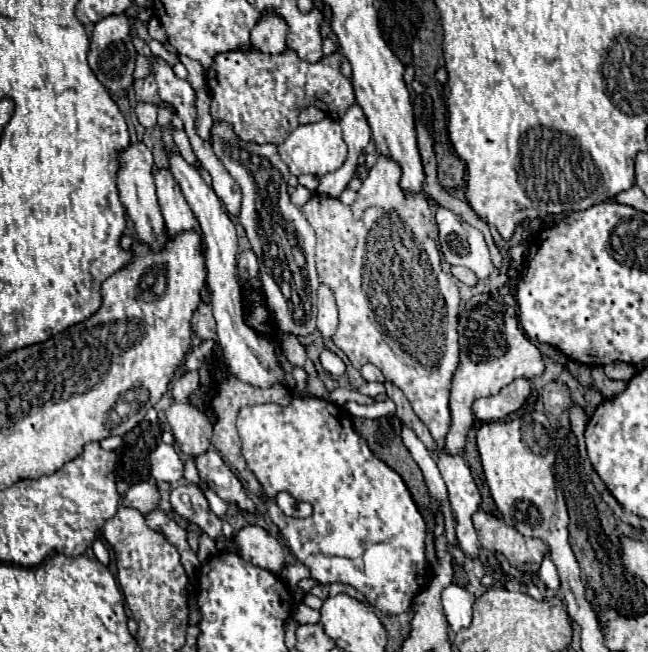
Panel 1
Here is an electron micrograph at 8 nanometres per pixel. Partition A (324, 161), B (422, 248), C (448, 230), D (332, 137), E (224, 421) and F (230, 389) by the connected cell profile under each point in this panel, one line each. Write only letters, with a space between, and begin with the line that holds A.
A D
B
C
E F

